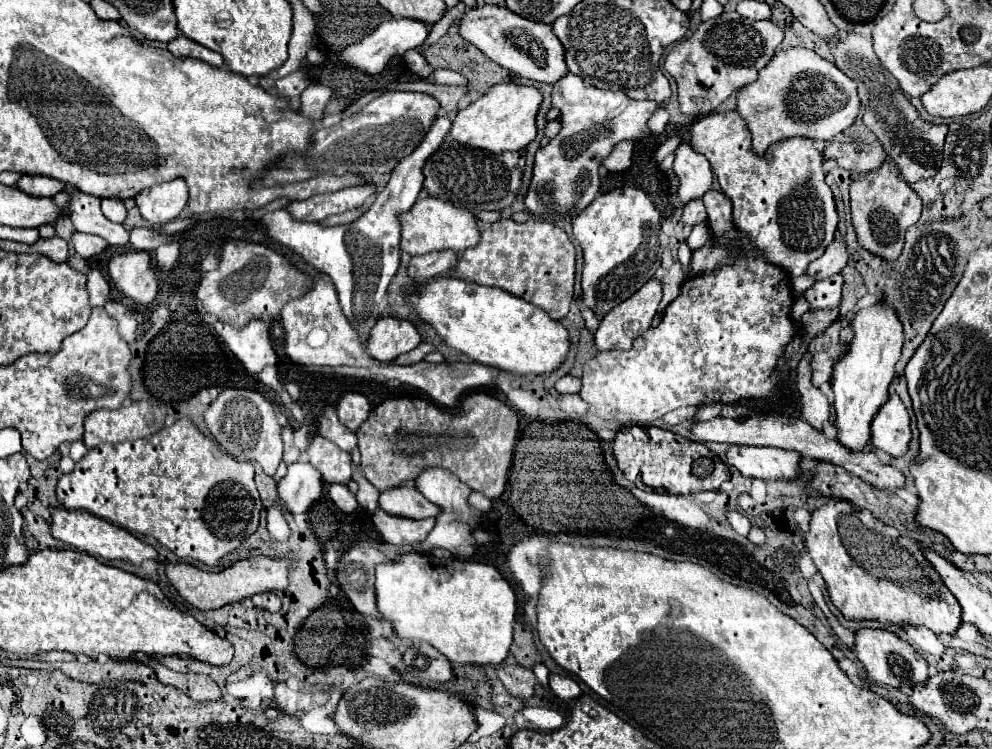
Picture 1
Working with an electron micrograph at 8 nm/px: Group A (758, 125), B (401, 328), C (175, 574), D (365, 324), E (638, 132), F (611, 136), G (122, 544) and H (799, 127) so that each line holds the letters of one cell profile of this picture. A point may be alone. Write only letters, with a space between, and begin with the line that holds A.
A H
B
C
D
E F
G

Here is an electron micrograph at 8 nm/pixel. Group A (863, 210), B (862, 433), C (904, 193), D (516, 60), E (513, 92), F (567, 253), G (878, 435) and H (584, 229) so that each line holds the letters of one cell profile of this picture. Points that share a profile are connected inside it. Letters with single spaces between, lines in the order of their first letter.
A C
B
D
E
F
G
H

